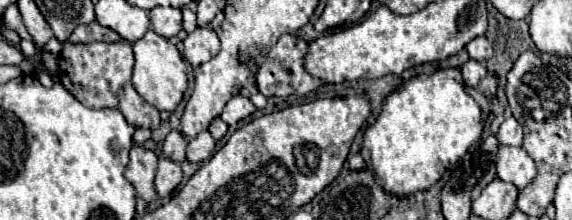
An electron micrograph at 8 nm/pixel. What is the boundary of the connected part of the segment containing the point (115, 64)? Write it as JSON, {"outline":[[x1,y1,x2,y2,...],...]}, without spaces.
{"outline":[[65,42,61,56,59,56,61,70,67,76,61,76,67,90,87,108,117,108,125,120,139,128,157,128,161,124,159,110,145,102,131,84,131,70,133,70,133,50,129,42,93,42,93,44,73,44]]}

